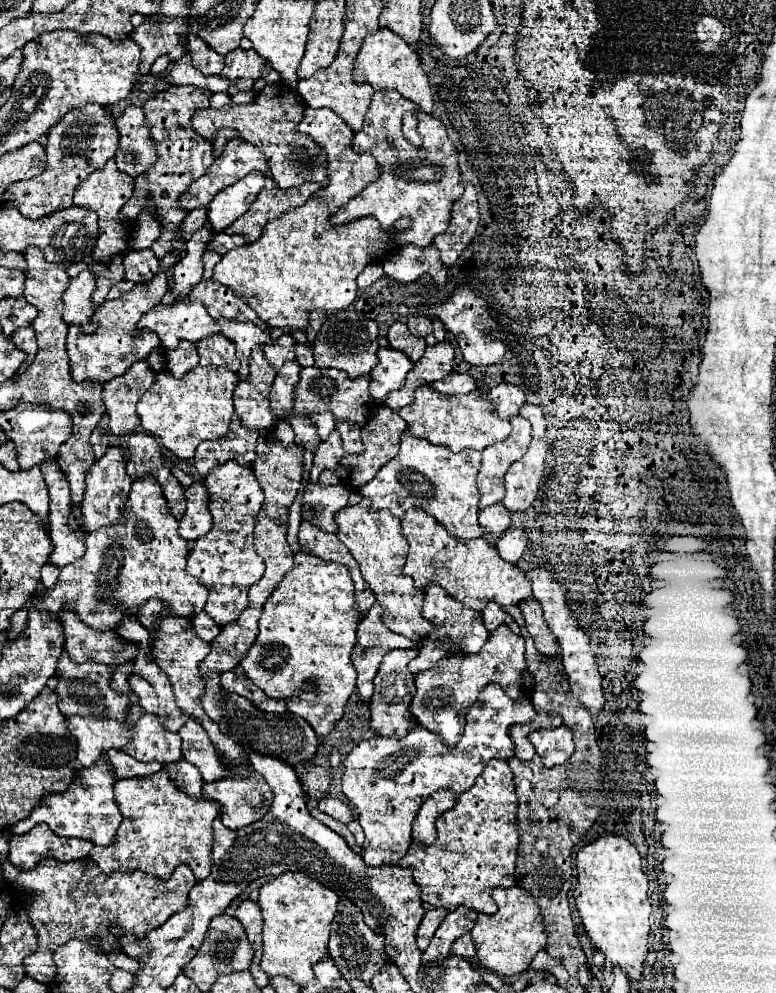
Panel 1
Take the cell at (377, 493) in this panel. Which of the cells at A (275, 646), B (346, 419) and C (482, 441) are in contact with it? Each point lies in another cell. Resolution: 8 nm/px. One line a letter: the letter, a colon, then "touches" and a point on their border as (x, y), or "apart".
A: apart
B: apart
C: touches (441, 444)

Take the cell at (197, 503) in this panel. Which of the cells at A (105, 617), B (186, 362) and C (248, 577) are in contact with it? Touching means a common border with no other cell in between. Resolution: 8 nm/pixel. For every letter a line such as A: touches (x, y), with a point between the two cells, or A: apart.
A: touches (179, 533)
B: apart
C: touches (209, 510)

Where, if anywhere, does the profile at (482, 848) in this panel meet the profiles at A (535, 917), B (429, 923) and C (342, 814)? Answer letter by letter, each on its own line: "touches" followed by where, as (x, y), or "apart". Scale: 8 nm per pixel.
A: touches (494, 899)
B: touches (438, 907)
C: apart

